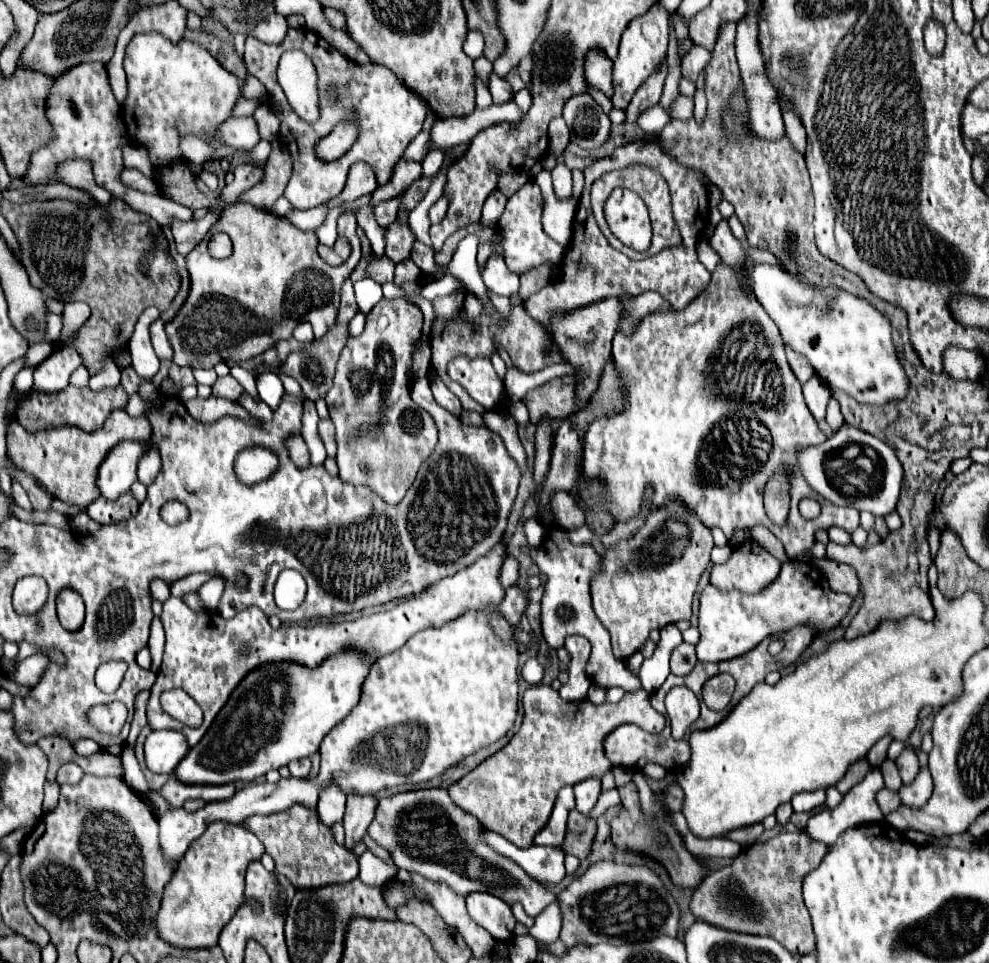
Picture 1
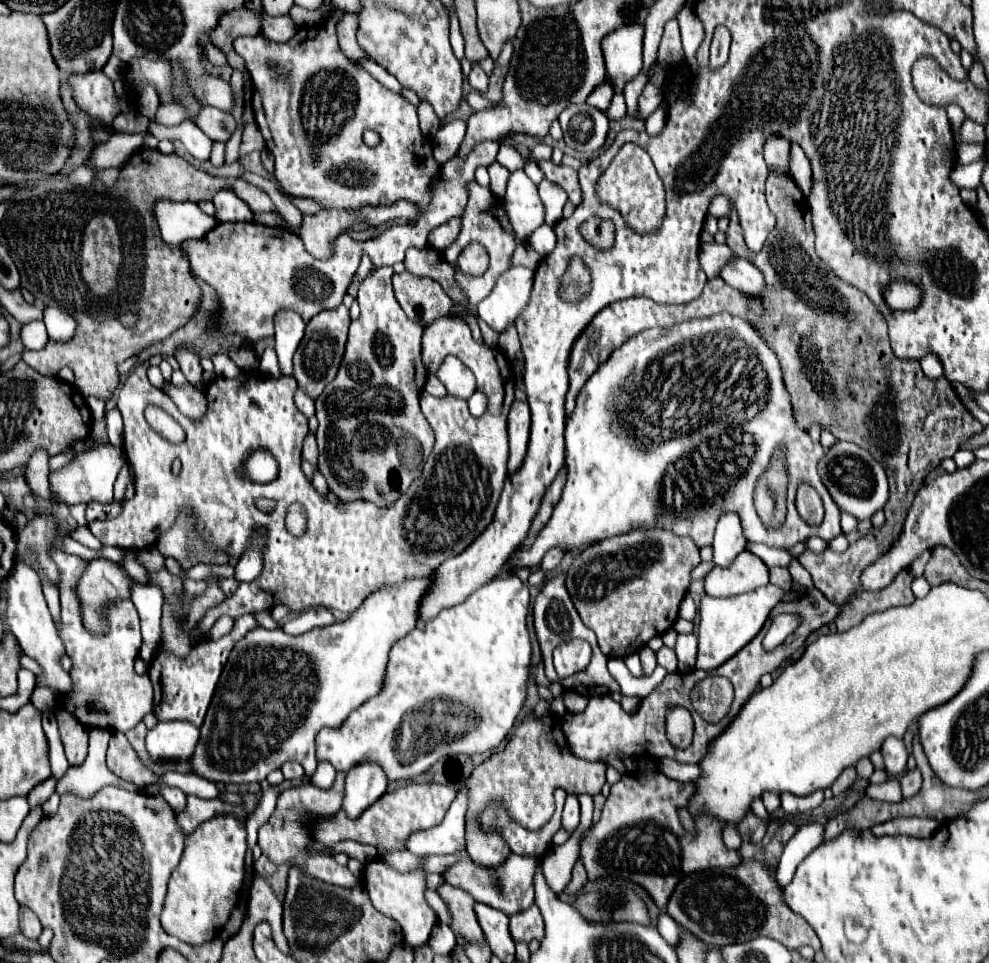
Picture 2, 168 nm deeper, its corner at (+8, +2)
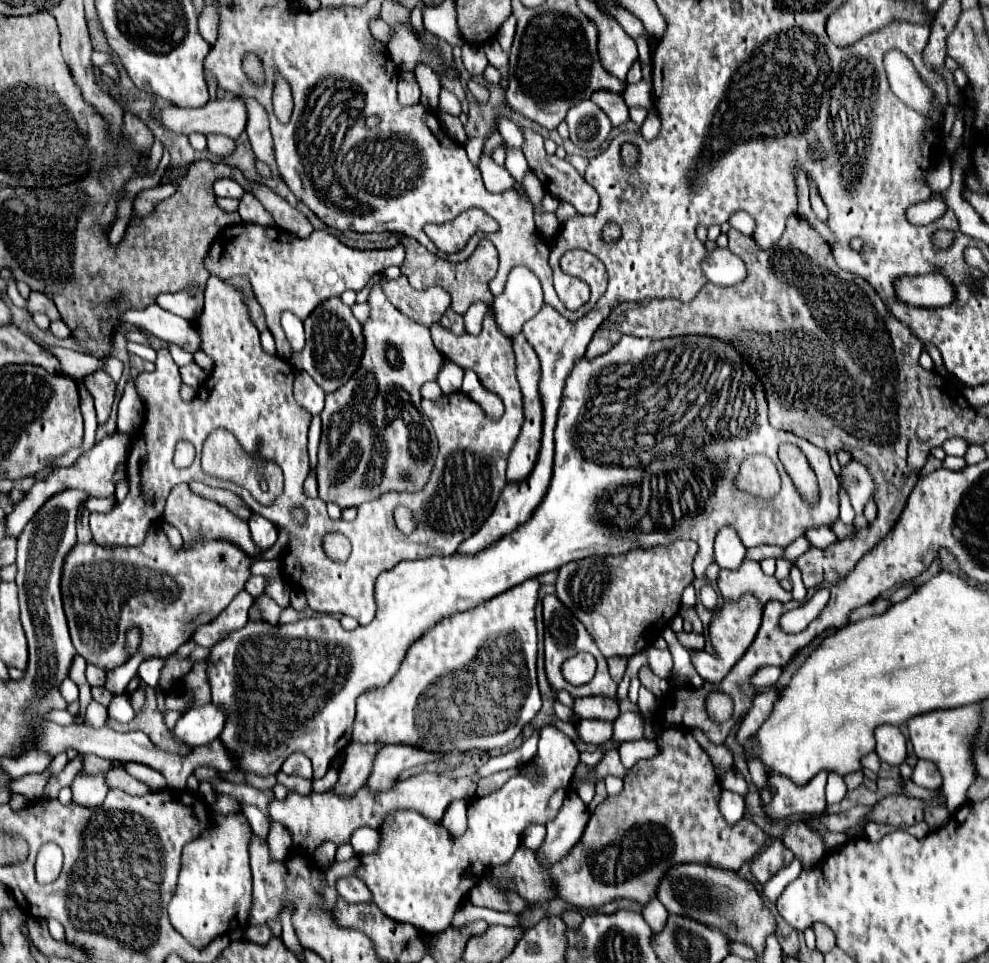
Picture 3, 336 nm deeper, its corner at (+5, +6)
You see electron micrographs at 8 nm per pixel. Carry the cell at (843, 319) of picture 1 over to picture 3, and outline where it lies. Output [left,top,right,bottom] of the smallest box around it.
[703,248,747,286]

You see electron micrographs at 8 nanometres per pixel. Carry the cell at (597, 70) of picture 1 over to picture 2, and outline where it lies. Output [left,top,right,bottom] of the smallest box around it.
[588,82,614,112]

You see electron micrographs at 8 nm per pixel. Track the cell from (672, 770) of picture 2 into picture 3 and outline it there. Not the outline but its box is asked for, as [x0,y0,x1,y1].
[719,788,745,826]

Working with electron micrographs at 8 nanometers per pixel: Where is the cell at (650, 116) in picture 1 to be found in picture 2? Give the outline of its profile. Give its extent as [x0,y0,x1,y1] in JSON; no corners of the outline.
[624,72,646,116]

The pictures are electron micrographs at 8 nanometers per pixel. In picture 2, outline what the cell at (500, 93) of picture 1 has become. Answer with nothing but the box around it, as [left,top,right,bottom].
[468,62,488,92]

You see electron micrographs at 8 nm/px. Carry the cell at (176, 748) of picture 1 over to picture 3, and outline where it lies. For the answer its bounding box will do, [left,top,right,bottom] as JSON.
[171,704,223,748]

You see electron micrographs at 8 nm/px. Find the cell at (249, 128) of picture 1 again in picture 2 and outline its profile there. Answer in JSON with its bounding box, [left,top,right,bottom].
[148,120,213,161]

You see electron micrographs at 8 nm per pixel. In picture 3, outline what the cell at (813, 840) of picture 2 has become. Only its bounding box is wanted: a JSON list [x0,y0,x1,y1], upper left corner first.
[763,858,803,902]

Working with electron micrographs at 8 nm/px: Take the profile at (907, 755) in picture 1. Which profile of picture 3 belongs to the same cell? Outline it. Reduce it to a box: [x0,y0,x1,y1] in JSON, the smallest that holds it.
[875,724,907,766]

